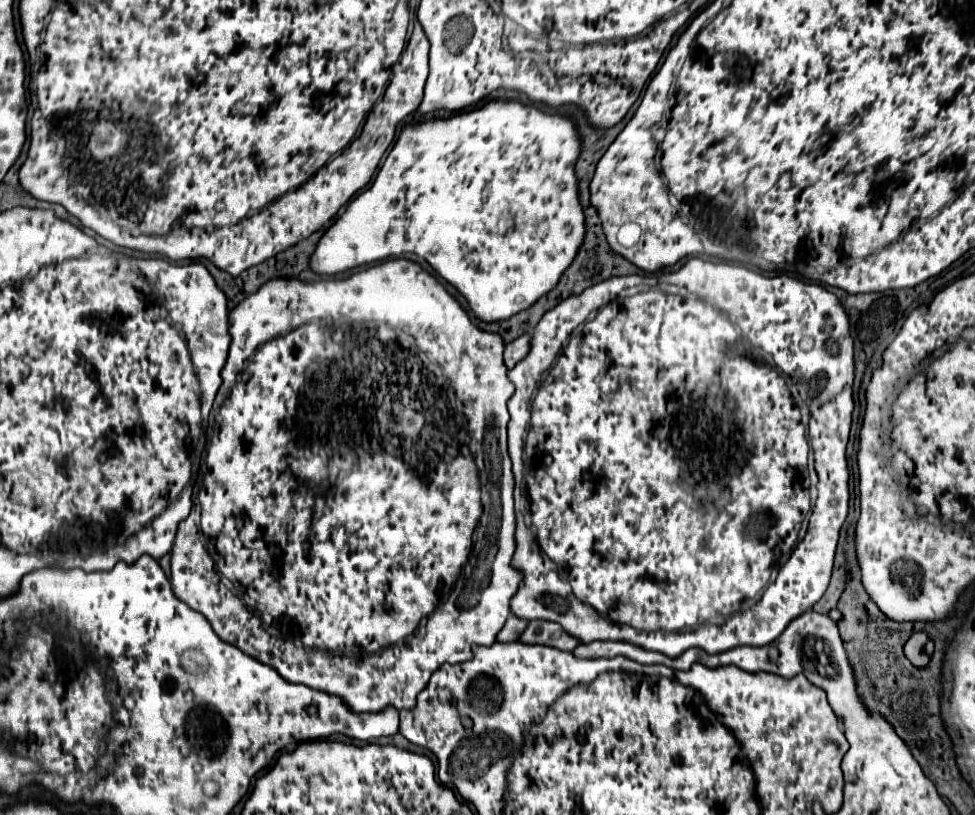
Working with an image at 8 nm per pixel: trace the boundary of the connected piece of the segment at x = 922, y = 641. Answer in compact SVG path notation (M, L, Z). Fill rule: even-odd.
M914 633L904 645L904 653L914 667L926 667L928 661L930 661L926 633Z

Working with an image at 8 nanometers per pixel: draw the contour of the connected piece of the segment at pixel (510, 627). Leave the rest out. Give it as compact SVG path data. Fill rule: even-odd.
M510 615L508 621L506 621L506 625L502 627L502 631L498 633L496 641L498 641L498 643L512 643L512 641L518 641L518 637L520 637L520 633L526 629L526 625L528 625L528 621L522 621L522 619Z

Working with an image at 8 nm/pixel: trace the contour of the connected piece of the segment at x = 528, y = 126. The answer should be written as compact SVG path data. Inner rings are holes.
M494 99L480 109L458 113L450 119L430 119L430 121L422 121L414 125L404 125L396 145L388 153L376 179L354 201L348 203L346 211L322 235L316 251L310 257L310 269L320 275L322 273L338 275L338 273L346 273L350 269L378 263L390 257L402 257L408 253L420 255L444 281L456 287L456 291L470 303L472 313L480 321L484 323L506 321L508 317L514 317L516 313L528 309L528 305L534 305L544 293L550 293L556 287L556 281L560 281L560 273L564 273L564 269L572 265L572 261L576 259L576 253L580 251L580 245L584 243L584 233L586 233L584 209L580 205L578 177L574 169L580 157L580 151L582 151L582 135L572 117L568 117L566 113L544 113L538 107L524 105L522 101L516 101L516 99L512 101Z

